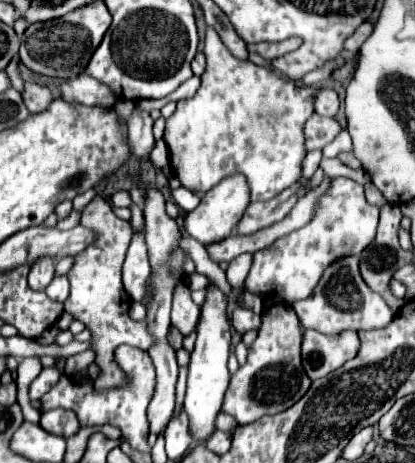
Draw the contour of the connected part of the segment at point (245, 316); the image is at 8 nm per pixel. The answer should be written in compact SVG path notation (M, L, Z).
M236 308L232 312L232 326L238 334L246 334L250 330L260 330L260 314L246 308Z

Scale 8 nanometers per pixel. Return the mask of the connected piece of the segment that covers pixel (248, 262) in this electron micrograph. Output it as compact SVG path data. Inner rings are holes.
M240 254L238 258L234 258L226 270L226 276L228 276L228 282L232 284L234 290L238 290L240 286L240 278L246 278L248 270L252 266L252 254Z

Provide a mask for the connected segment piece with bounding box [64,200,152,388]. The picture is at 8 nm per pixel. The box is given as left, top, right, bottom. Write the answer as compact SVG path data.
M92 200L80 218L82 226L90 226L96 232L96 242L90 244L84 252L74 258L74 266L68 272L70 280L70 296L64 308L80 322L86 324L90 330L90 350L96 352L94 364L100 368L98 378L94 382L96 388L112 388L116 384L124 384L122 370L114 364L114 350L120 344L144 344L142 348L148 350L152 346L152 336L146 330L144 322L134 322L128 316L130 310L130 296L122 288L122 264L126 258L126 250L132 240L132 228L126 220L120 220L112 208L104 200Z

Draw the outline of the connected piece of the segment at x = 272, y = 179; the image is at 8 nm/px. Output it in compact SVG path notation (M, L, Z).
M206 26L204 54L206 72L202 74L200 90L196 96L180 100L176 112L166 120L164 142L170 152L172 172L190 192L208 192L228 174L240 172L248 178L252 202L274 198L302 176L302 162L306 156L304 124L314 112L314 98L320 86L300 86L286 76L252 64L250 60L234 58L212 26Z

